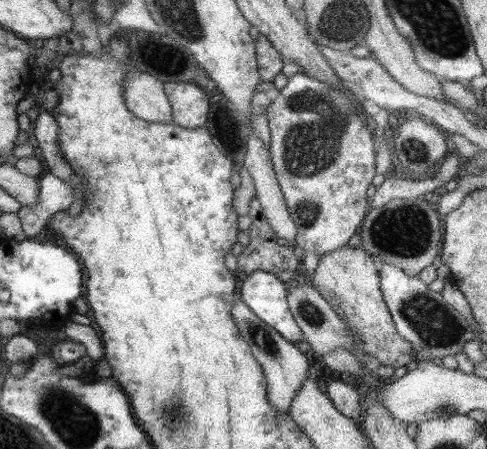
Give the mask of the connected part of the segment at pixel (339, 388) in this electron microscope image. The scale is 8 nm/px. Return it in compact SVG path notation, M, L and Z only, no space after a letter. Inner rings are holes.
M330 381L325 384L326 396L339 414L353 420L360 420L363 405L358 396L359 389L342 381Z

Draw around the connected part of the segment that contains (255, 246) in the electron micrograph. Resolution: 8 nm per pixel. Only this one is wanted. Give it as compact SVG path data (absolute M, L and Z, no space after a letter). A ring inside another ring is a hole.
M255 196L250 200L247 215L251 219L250 227L246 231L249 242L236 257L237 269L246 275L262 270L278 278L281 283L292 277L299 277L301 263L297 261L300 261L300 256L293 256L298 251L279 250L281 246L277 244L277 235L269 226Z

